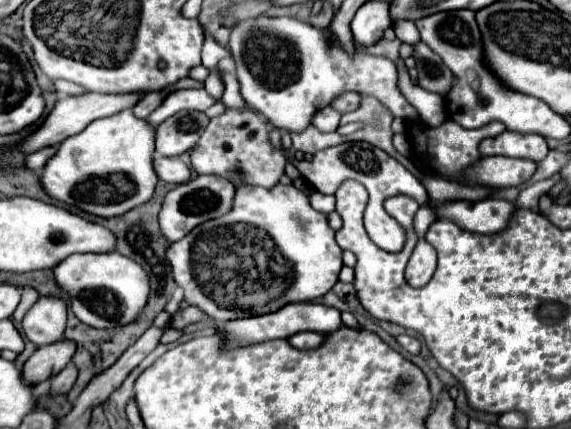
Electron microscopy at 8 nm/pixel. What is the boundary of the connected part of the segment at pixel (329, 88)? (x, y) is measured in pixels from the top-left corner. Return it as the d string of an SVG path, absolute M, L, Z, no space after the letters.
M256 16L240 20L230 34L230 52L236 62L236 76L242 88L244 102L260 112L274 128L284 132L304 132L312 124L312 116L328 106L332 100L346 92L366 94L374 96L378 102L382 102L396 118L412 118L418 120L416 110L408 104L408 100L398 90L398 74L392 60L384 56L374 56L368 52L354 50L354 54L348 54L344 46L336 40L336 36L330 32L330 28L314 28L312 24L292 18L292 16Z

